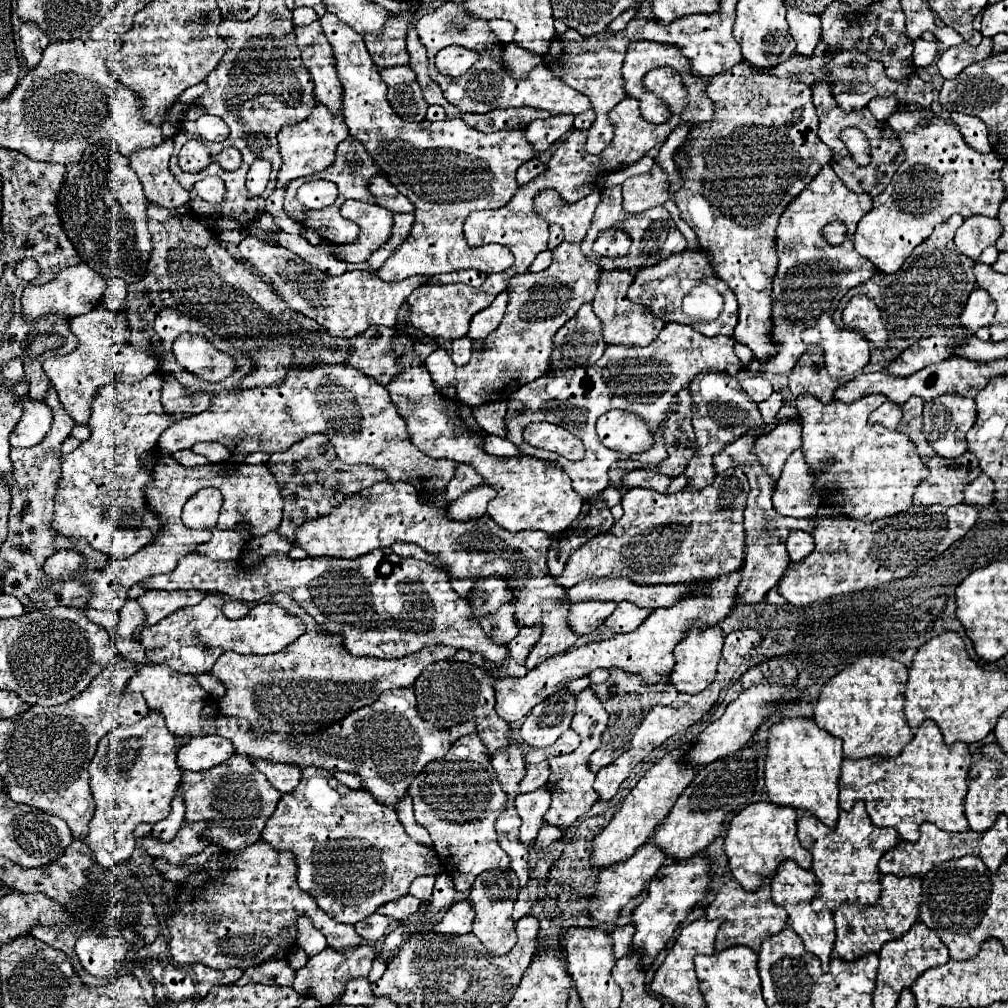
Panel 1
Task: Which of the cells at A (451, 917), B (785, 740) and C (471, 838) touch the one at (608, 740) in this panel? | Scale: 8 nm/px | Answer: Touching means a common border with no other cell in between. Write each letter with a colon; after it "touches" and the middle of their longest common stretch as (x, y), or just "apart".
A: apart
B: apart
C: apart

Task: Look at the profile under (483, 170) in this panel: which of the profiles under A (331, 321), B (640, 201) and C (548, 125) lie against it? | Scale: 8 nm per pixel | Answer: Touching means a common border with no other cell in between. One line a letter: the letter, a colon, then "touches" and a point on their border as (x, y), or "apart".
A: touches (401, 279)
B: apart
C: touches (529, 142)

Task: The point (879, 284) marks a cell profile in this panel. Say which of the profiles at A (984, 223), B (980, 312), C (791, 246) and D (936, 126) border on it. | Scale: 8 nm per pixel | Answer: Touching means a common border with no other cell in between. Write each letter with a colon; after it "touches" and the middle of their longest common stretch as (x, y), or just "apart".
A: touches (958, 247)
B: touches (964, 306)
C: touches (865, 281)
D: touches (921, 243)

